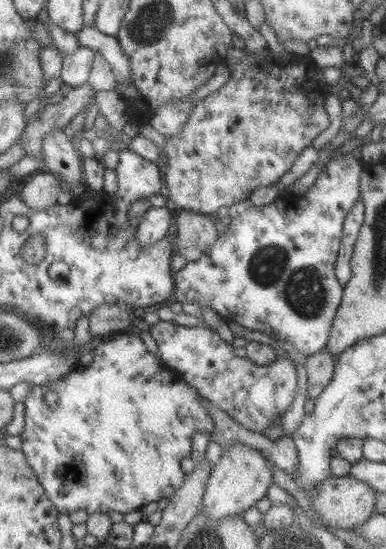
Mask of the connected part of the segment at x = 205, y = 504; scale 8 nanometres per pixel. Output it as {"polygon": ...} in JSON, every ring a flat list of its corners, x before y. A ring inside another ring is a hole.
{"polygon":[[234,444,230,449,223,450,220,463,213,465,202,499,202,512,210,519,222,519,244,515,258,501,266,496,272,483,272,470,268,468,268,458,260,451,248,448,244,444]]}

